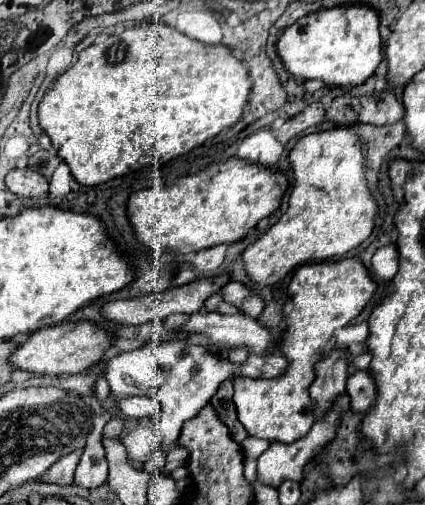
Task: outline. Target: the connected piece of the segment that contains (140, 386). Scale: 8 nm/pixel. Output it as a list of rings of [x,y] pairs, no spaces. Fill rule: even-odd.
[[[153,341],[147,343],[135,351],[125,351],[119,353],[103,365],[103,377],[111,385],[111,395],[109,401],[115,407],[115,401],[125,395],[149,395],[157,399],[163,407],[165,419],[161,419],[161,435],[167,445],[173,445],[183,429],[183,423],[193,419],[201,407],[209,403],[209,399],[215,395],[217,387],[233,377],[233,375],[245,375],[245,377],[255,377],[255,379],[275,379],[281,377],[289,363],[281,355],[269,355],[267,359],[259,357],[247,357],[243,367],[235,367],[227,359],[219,359],[217,355],[209,353],[205,347],[189,345],[185,341]]]

